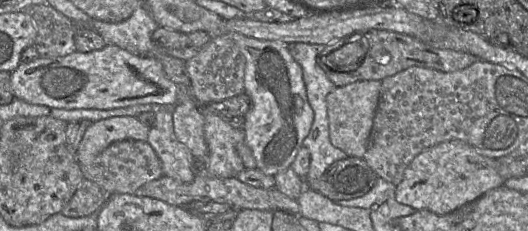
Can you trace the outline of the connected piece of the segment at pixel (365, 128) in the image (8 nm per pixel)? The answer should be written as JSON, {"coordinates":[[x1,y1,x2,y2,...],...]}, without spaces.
{"coordinates":[[356,81,334,88,327,96,327,114,331,144,350,157,363,158,373,126,374,115,379,103,381,81]]}

